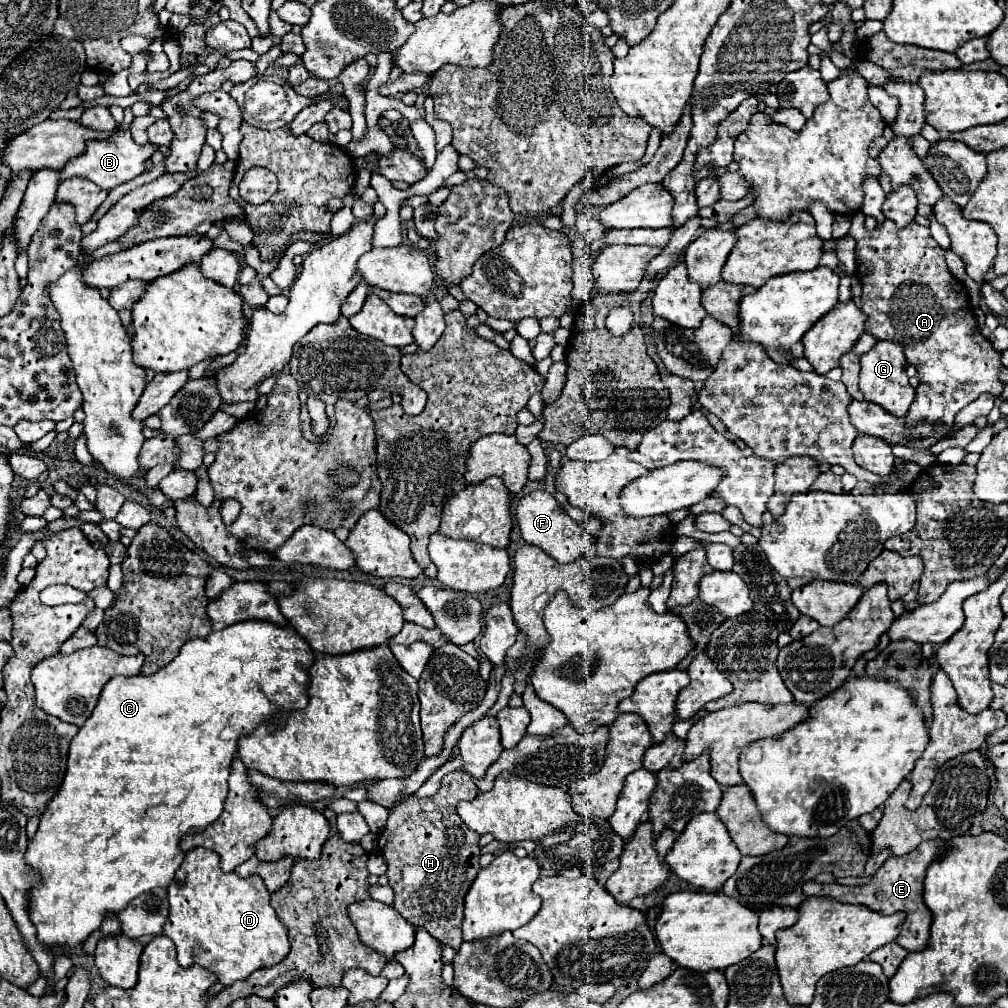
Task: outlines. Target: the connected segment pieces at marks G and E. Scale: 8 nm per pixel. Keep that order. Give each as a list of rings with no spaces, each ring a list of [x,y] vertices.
[[[880,340],[870,352],[860,356],[860,390],[864,394],[864,400],[882,406],[886,412],[890,412],[898,418],[906,416],[908,408],[916,396],[916,390],[908,382],[906,366],[908,366],[908,362],[904,356],[904,346],[900,346],[898,342]]]
[[[928,840],[922,842],[916,850],[912,850],[906,856],[894,856],[884,862],[884,866],[872,876],[868,884],[862,886],[840,886],[840,884],[818,884],[818,882],[806,882],[804,894],[806,896],[820,896],[820,898],[834,898],[838,902],[848,904],[864,904],[866,908],[880,912],[880,914],[892,914],[892,912],[906,912],[906,922],[902,924],[902,936],[896,938],[896,942],[910,950],[920,952],[926,948],[930,938],[930,924],[932,914],[922,902],[922,888],[924,888],[924,874],[930,866],[932,858],[938,858],[944,850],[944,840]]]

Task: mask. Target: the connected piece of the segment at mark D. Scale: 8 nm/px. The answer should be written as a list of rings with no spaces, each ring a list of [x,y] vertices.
[[[194,848],[186,854],[176,878],[168,886],[168,900],[170,914],[168,922],[164,924],[164,936],[176,944],[178,964],[182,968],[198,964],[216,974],[222,986],[232,986],[238,980],[246,980],[254,970],[276,966],[288,956],[288,928],[278,920],[274,908],[270,906],[270,894],[264,882],[258,876],[240,878],[234,872],[224,874],[220,868],[220,858],[212,850]]]

